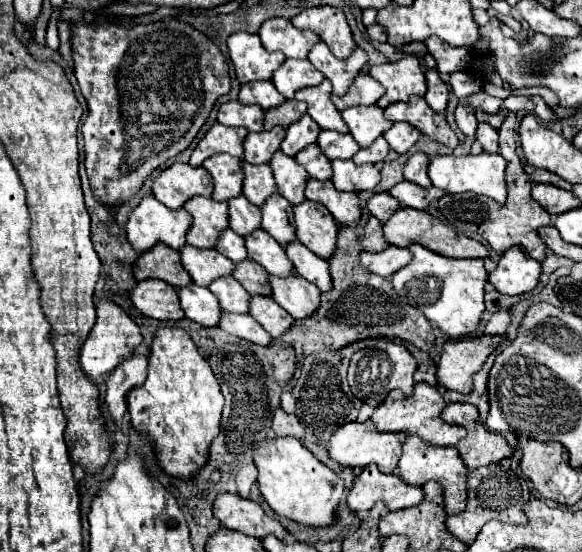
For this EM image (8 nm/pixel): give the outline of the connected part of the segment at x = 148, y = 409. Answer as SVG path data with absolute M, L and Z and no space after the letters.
M158 326L150 354L148 376L142 386L128 394L128 412L132 426L150 434L154 442L158 464L164 472L190 478L206 464L210 442L220 432L220 414L224 396L210 370L210 364L198 354L196 344L184 328Z

